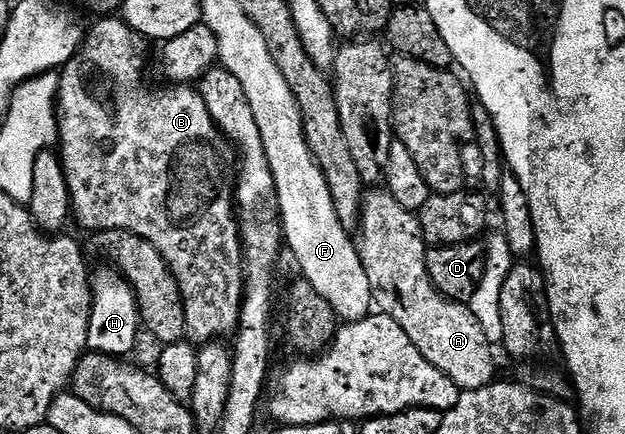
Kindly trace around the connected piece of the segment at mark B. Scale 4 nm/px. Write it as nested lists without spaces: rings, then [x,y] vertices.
[[[101,17],[96,20],[97,24],[92,28],[88,28],[85,36],[85,42],[82,43],[80,52],[73,60],[64,67],[60,68],[59,74],[61,84],[59,85],[59,93],[57,94],[57,134],[59,136],[59,154],[61,156],[61,164],[65,170],[67,177],[67,185],[71,193],[71,201],[73,202],[72,214],[89,230],[89,233],[98,231],[130,231],[139,237],[143,237],[147,241],[151,241],[151,245],[155,245],[155,249],[159,249],[161,256],[167,261],[167,265],[171,269],[171,273],[177,278],[177,283],[181,287],[181,296],[185,302],[185,339],[194,345],[204,345],[220,340],[221,335],[232,336],[237,330],[237,322],[241,320],[241,297],[245,290],[245,273],[243,270],[243,252],[241,250],[241,237],[239,234],[239,220],[235,214],[235,168],[239,163],[239,155],[232,143],[225,138],[224,133],[215,125],[215,121],[211,117],[211,113],[207,111],[207,105],[203,103],[203,97],[200,90],[194,89],[189,85],[164,85],[165,87],[145,87],[145,58],[149,55],[150,44],[139,33],[135,33],[135,29],[127,26],[124,18],[121,17]]]

